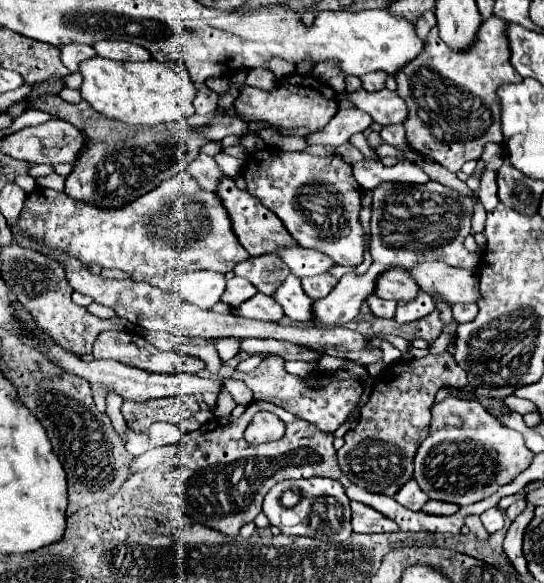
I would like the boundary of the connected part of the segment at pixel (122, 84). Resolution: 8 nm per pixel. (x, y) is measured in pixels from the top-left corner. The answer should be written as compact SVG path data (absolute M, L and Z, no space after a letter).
M93 57L81 65L83 85L81 97L103 117L123 121L127 125L159 125L187 119L195 113L193 97L197 93L189 71L181 61L157 63L121 63Z

